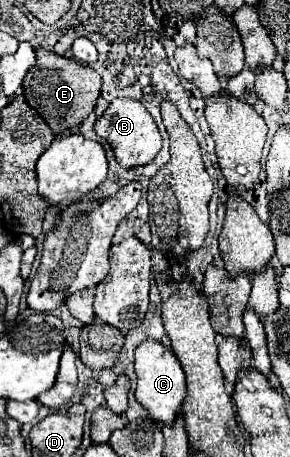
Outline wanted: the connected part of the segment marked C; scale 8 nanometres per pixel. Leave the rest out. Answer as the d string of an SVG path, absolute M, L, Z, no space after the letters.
M143 341L135 349L135 373L137 373L137 387L135 387L135 399L147 409L149 417L161 425L173 425L177 419L177 413L181 411L183 399L185 399L185 373L181 369L181 363L175 359L173 351L159 341Z

